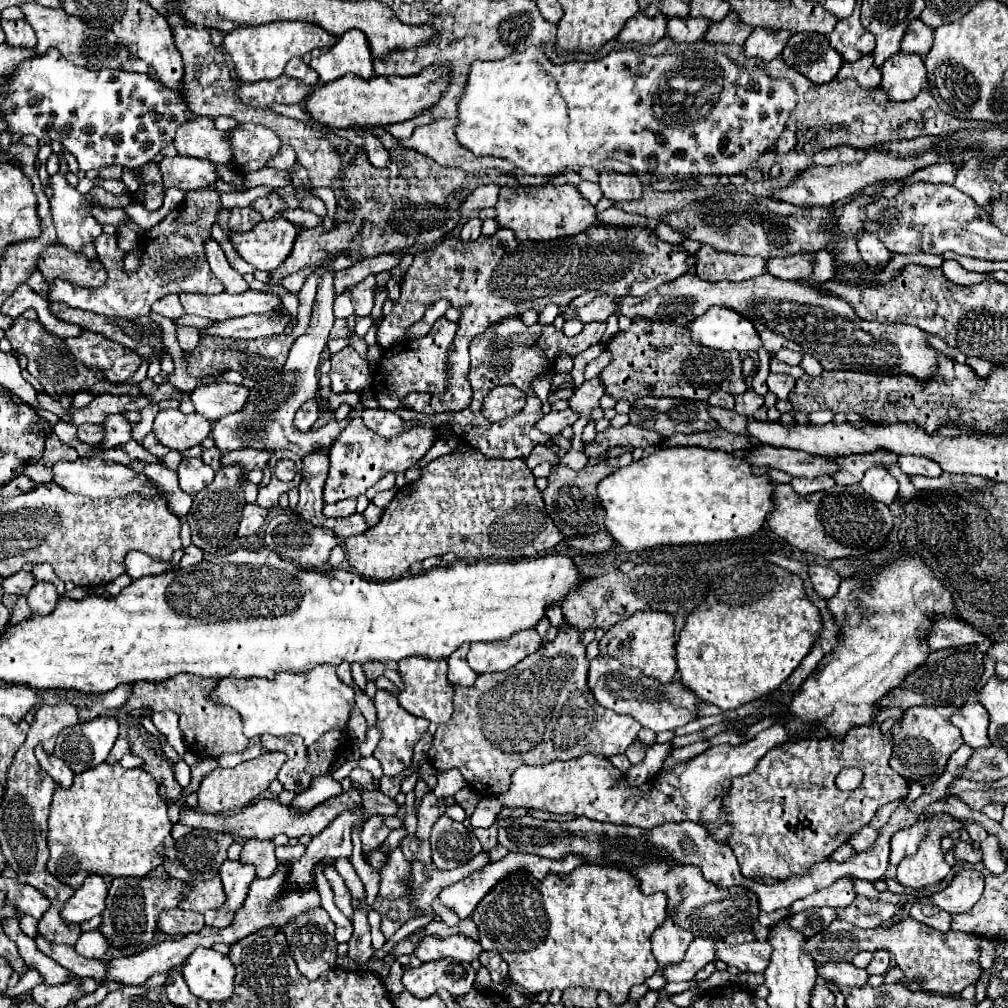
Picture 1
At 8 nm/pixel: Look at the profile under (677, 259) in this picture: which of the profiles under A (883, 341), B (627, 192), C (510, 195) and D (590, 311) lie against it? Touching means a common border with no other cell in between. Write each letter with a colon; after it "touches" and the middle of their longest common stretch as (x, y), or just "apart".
A: touches (652, 289)
B: apart
C: touches (544, 240)
D: touches (609, 294)

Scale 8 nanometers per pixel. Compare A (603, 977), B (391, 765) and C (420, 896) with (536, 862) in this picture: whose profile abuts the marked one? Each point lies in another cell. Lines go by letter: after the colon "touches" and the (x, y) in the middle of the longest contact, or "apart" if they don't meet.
A: touches (531, 874)
B: apart
C: touches (461, 879)

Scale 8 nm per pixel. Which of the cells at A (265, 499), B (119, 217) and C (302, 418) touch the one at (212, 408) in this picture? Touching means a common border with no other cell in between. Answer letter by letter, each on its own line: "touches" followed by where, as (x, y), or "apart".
A: apart
B: apart
C: apart

